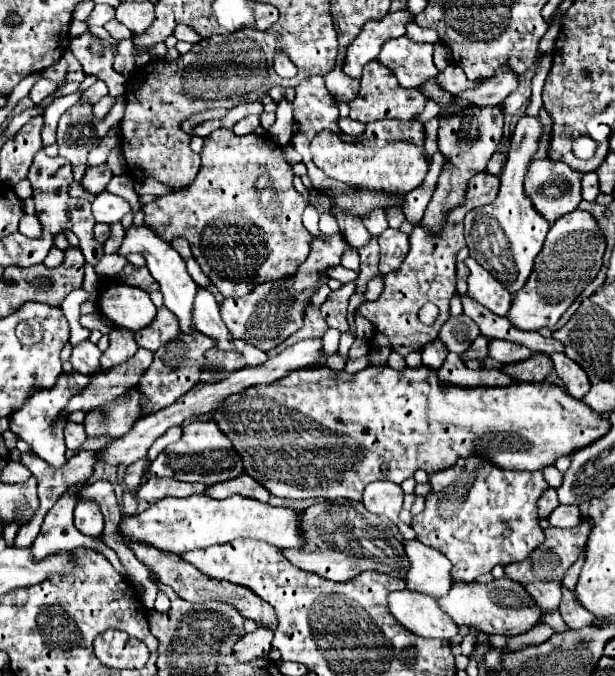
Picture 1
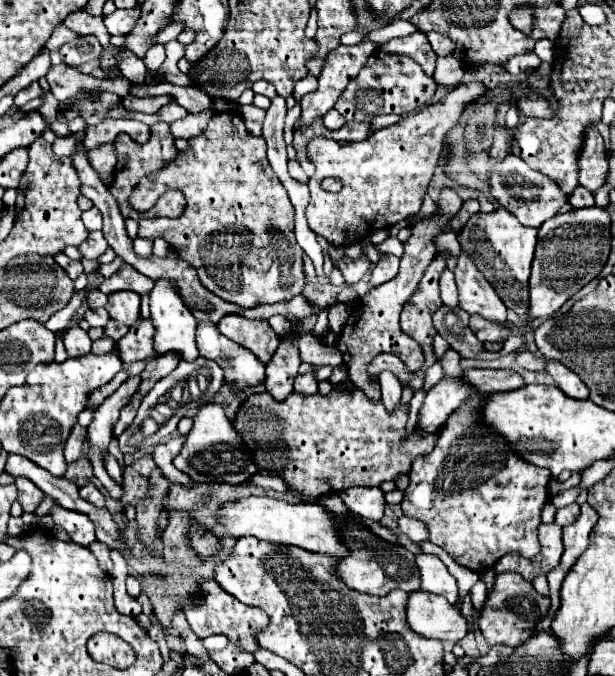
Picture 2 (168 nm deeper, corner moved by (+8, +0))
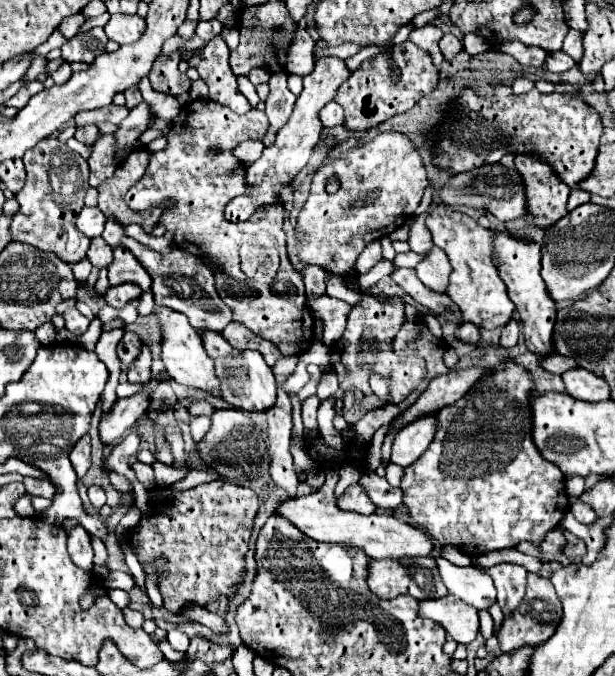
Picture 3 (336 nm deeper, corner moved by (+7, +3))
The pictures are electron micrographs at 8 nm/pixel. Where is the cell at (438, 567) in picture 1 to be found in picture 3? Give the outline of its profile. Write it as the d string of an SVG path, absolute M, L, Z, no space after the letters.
M437 557L437 567L451 595L457 595L477 609L489 609L495 603L497 591L489 573L477 567L457 567L443 557Z

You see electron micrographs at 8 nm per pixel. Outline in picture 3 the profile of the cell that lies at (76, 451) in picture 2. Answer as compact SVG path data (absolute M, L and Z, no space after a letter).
M85 435L85 437L81 437L77 441L77 445L71 449L69 457L71 457L71 463L73 463L73 469L75 469L77 477L81 479L87 473L87 469L91 467L91 443L89 443L89 435Z

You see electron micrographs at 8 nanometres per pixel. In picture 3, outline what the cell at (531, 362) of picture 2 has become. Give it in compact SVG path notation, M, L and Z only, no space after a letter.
M549 355L549 359L539 359L541 367L549 373L555 373L555 375L563 375L565 371L569 369L577 369L579 363L571 357L565 357L565 355Z

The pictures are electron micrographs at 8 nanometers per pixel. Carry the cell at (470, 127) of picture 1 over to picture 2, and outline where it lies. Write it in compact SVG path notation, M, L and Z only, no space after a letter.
M442 188L440 196L438 196L436 212L430 218L424 218L424 220L420 220L418 224L412 226L412 236L404 242L404 254L400 258L400 272L396 274L396 278L392 278L390 282L386 282L382 286L376 286L376 290L368 290L356 302L352 314L350 314L350 318L348 318L344 330L342 330L342 336L338 336L338 342L336 342L336 348L344 356L348 376L356 386L360 386L360 388L364 388L364 384L366 386L376 386L376 382L368 380L366 366L372 362L374 356L378 356L382 352L390 352L390 354L400 356L406 362L410 372L420 370L424 356L422 356L420 346L408 334L402 332L402 328L400 328L400 310L402 310L404 302L408 302L408 298L414 294L426 266L432 262L432 258L438 252L436 236L440 236L444 232L444 226L456 216L460 206L462 206L462 198L458 196L458 192L454 188Z

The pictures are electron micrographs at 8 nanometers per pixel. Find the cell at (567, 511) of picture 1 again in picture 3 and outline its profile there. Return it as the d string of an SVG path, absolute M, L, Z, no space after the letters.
M575 501L575 503L573 503L573 507L571 507L571 511L573 511L573 515L575 515L575 519L577 519L579 523L591 525L591 523L595 523L595 521L597 521L595 511L593 511L587 503L583 503L583 501Z

